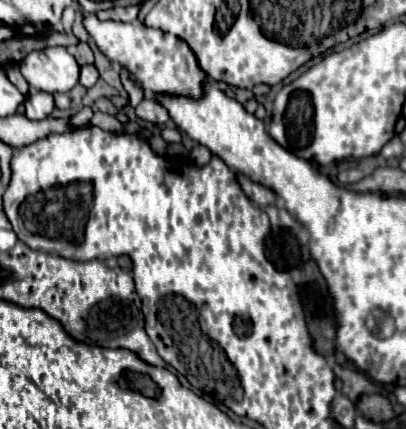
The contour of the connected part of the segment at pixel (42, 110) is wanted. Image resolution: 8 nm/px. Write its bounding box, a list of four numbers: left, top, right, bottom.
[24,90,54,120]

